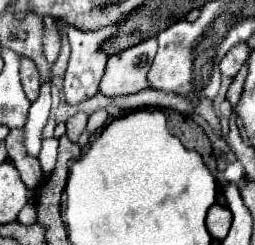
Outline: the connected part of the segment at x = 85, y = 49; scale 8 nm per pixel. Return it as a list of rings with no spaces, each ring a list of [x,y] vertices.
[[[57,20],[59,26],[63,28],[63,32],[69,36],[69,42],[71,42],[71,58],[69,58],[69,68],[67,68],[67,74],[65,74],[65,100],[69,104],[79,104],[91,96],[95,96],[99,92],[99,80],[105,72],[105,64],[107,64],[107,56],[103,54],[101,46],[107,38],[115,36],[115,32],[119,30],[121,22],[115,22],[115,24],[109,24],[105,28],[99,28],[99,30],[91,30],[91,32],[81,32],[69,24],[65,24],[63,20]]]

